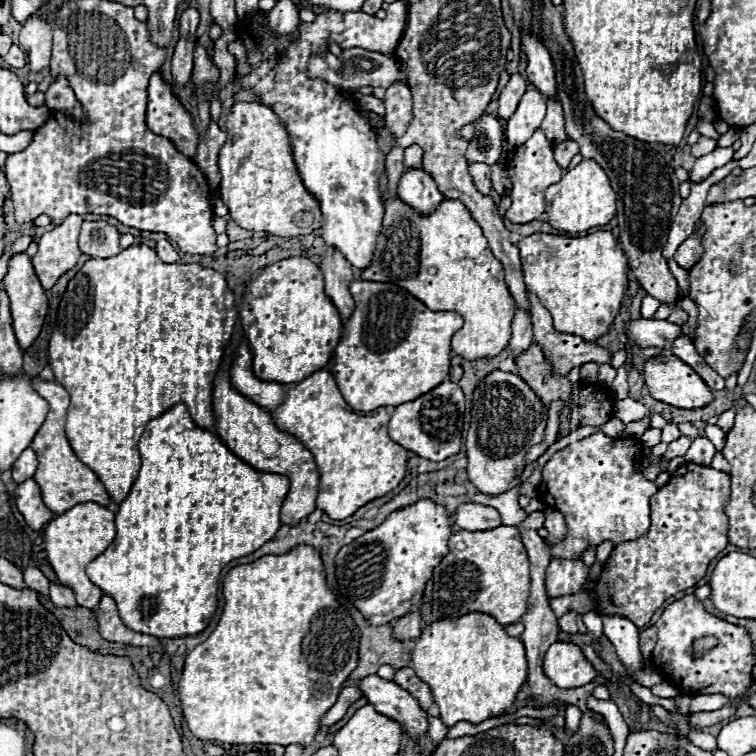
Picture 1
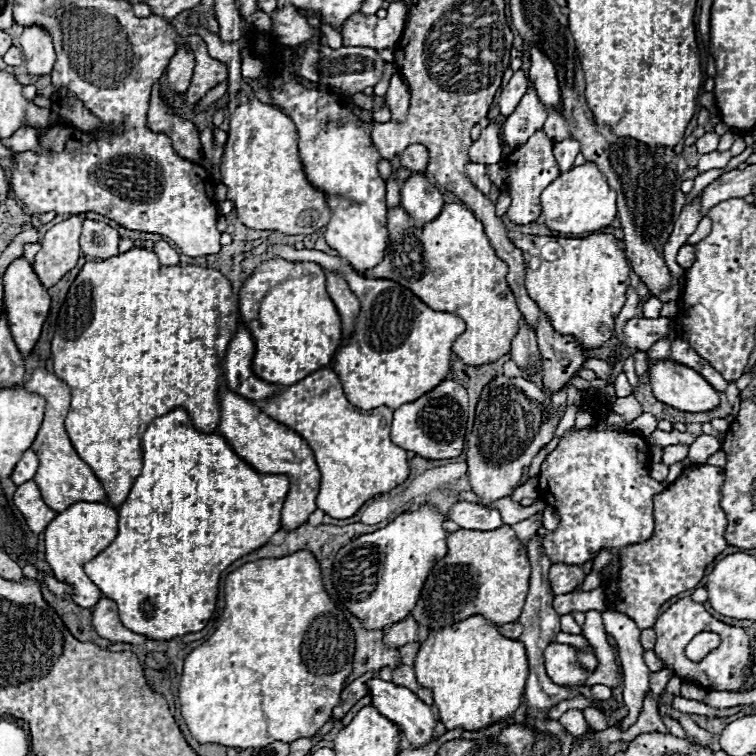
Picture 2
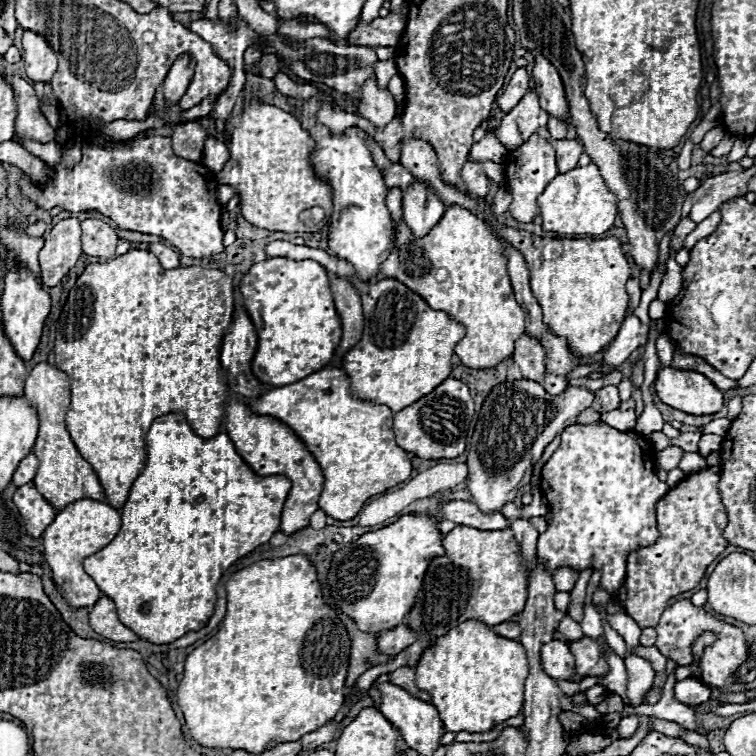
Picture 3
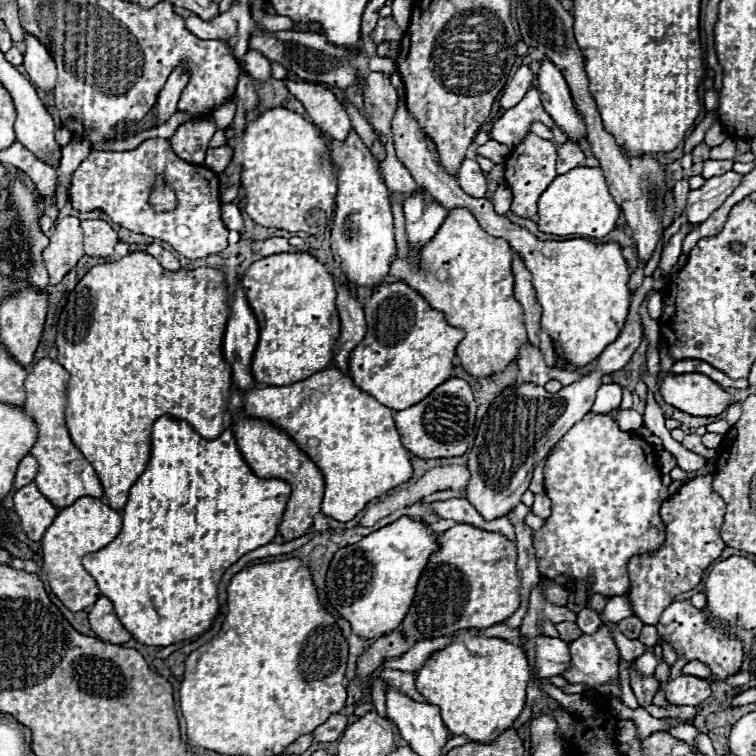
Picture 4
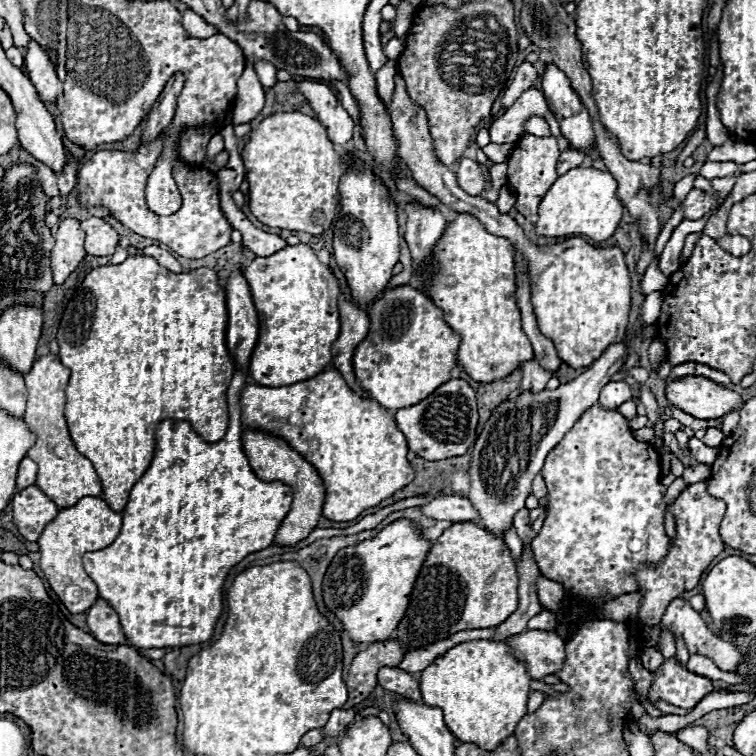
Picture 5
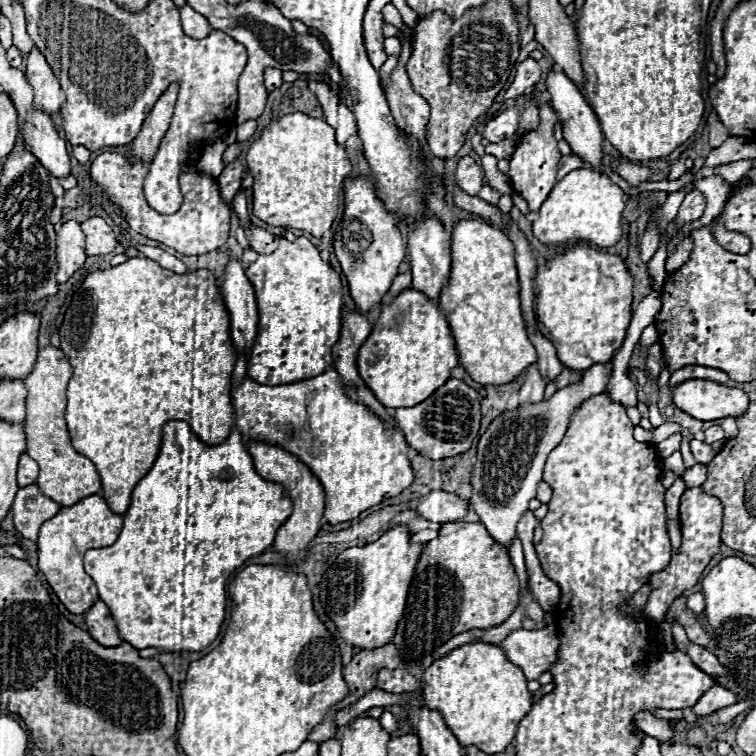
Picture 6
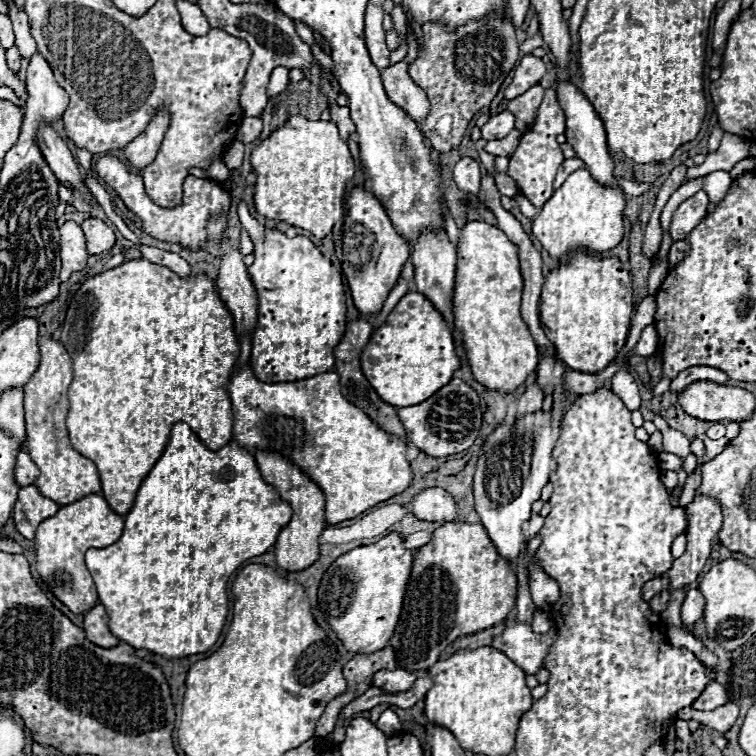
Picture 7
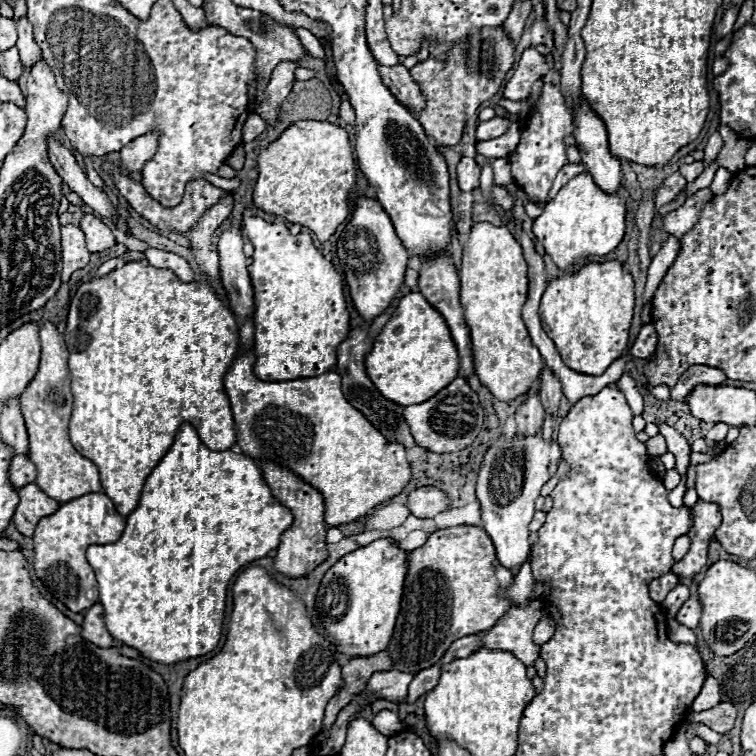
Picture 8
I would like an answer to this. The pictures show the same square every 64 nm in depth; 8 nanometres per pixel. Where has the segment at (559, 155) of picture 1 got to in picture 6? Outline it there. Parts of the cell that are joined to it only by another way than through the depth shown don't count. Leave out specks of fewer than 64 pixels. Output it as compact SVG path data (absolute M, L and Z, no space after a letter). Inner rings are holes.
M570 154L570 156L562 156L562 160L560 160L560 168L558 168L558 180L562 180L568 172L572 172L572 170L578 170L580 166L582 166L584 162L576 156L576 154Z

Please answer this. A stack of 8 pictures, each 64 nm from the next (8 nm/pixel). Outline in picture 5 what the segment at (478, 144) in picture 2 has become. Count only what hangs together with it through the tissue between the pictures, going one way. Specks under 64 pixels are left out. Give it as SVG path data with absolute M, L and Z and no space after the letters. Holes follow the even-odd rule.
M488 144L488 146L484 146L482 150L484 150L484 154L492 160L492 162L506 162L508 160L508 156L510 156L510 152L512 152L512 148L514 148L514 144Z

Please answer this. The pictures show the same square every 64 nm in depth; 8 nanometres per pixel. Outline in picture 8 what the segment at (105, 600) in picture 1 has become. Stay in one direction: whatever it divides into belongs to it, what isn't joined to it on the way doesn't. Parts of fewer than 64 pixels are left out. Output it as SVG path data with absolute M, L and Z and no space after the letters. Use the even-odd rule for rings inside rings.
M94 604L92 608L86 610L84 622L82 622L82 638L90 640L92 644L100 648L110 648L114 646L114 638L108 634L104 626L104 610L100 604Z

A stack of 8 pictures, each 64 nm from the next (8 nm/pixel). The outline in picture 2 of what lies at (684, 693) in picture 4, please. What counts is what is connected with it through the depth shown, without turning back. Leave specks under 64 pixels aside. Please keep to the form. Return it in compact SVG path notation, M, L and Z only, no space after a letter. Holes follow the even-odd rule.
M682 682L682 686L680 686L680 694L678 694L678 696L686 698L686 700L698 700L698 702L700 702L706 694L708 694L708 692L706 692L702 686L692 684L692 682Z

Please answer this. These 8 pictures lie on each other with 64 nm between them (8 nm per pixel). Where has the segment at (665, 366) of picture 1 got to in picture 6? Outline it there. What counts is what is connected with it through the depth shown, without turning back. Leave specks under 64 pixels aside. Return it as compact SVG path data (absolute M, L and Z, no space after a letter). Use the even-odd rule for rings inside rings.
M686 380L674 388L674 404L696 420L720 420L746 414L750 400L740 388L728 388L710 380Z

